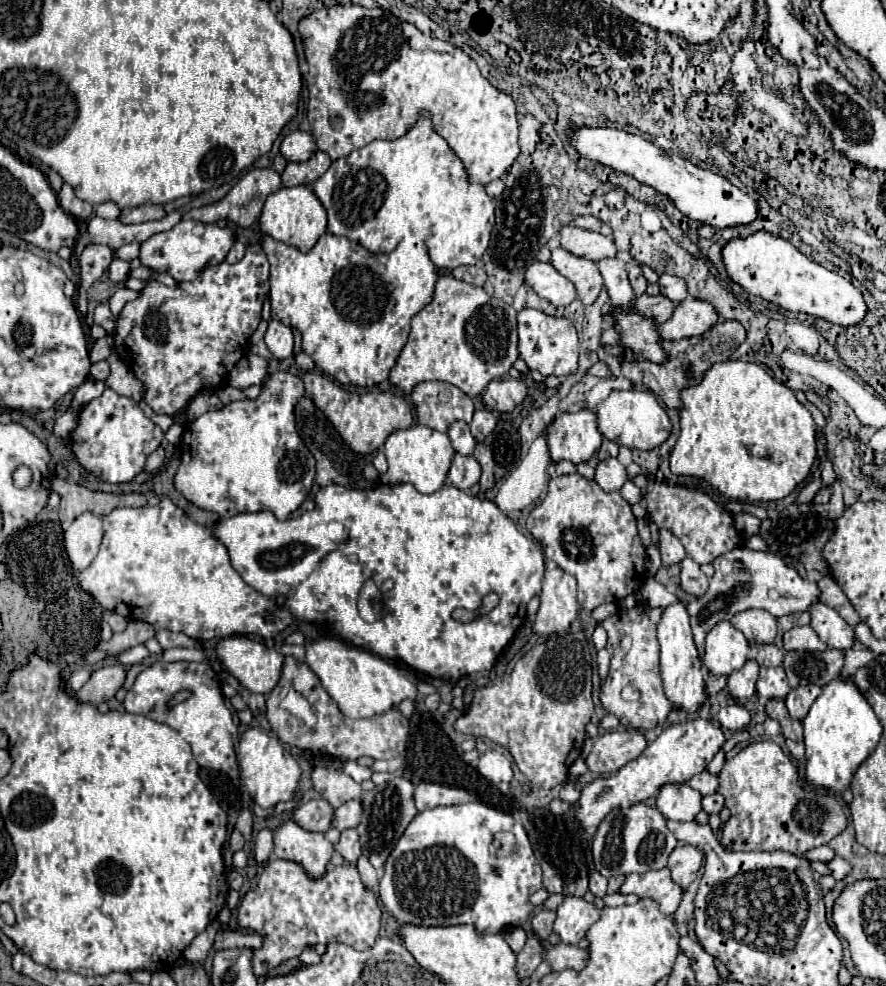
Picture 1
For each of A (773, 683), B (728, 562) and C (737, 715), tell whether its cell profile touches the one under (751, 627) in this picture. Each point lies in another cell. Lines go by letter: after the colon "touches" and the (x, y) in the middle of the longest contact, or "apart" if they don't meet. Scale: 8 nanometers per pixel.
A: apart
B: touches (754, 608)
C: apart

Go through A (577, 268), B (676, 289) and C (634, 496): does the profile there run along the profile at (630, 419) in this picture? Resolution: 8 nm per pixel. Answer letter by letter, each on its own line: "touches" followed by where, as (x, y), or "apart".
A: apart
B: apart
C: apart

